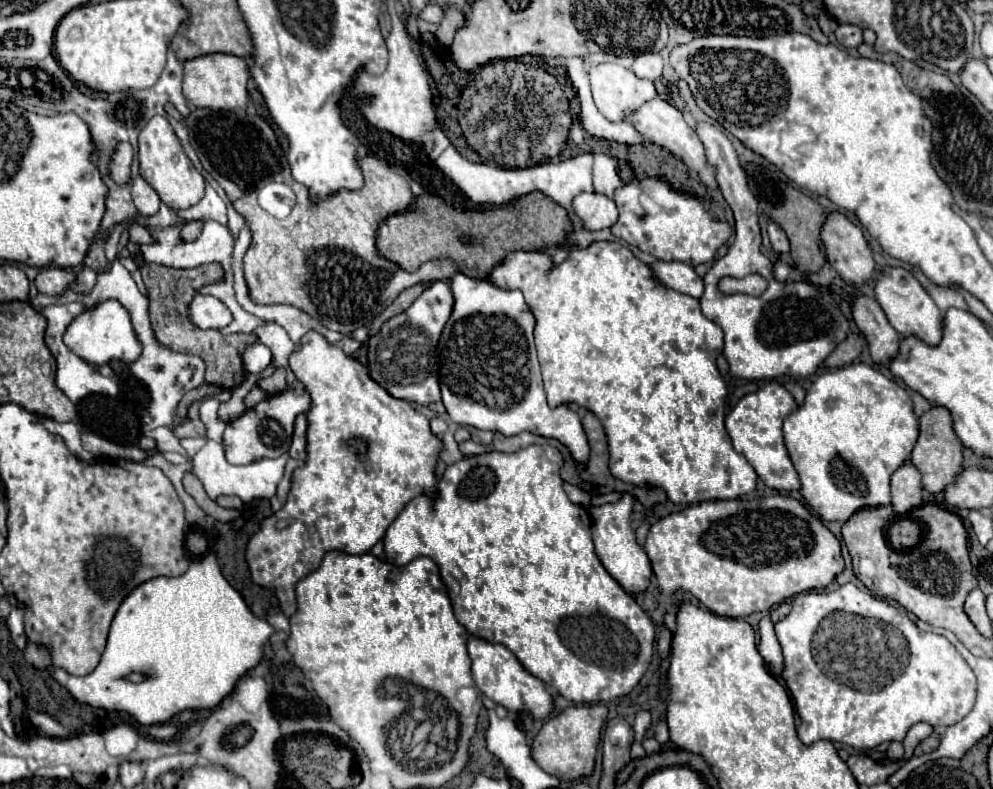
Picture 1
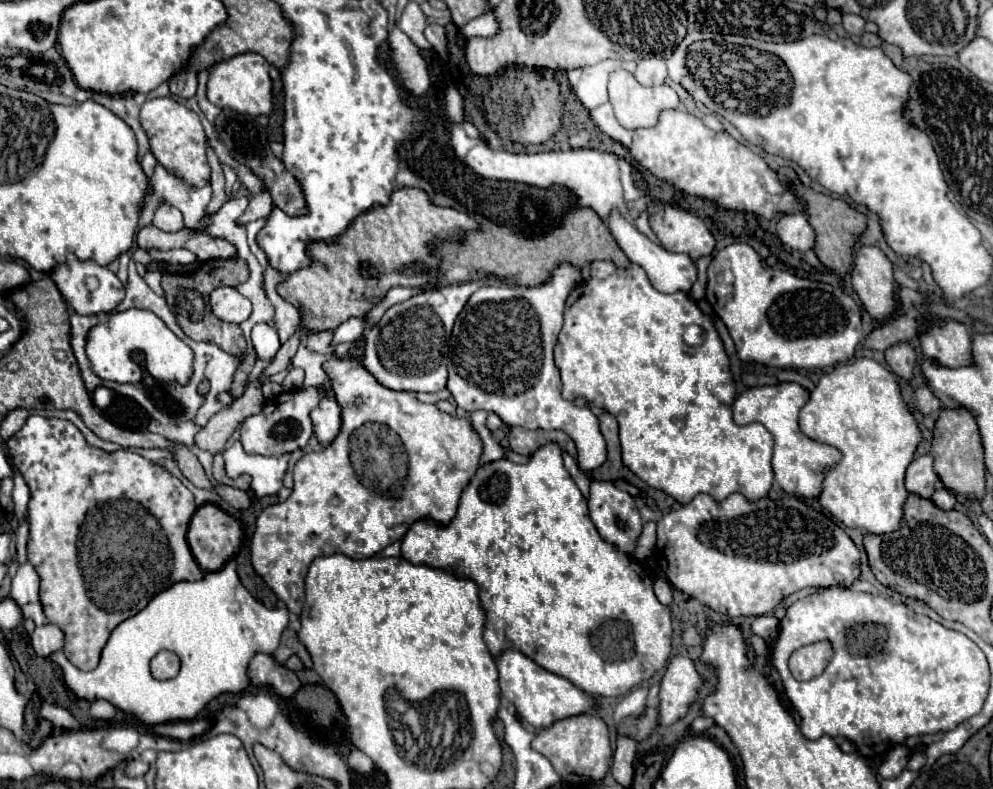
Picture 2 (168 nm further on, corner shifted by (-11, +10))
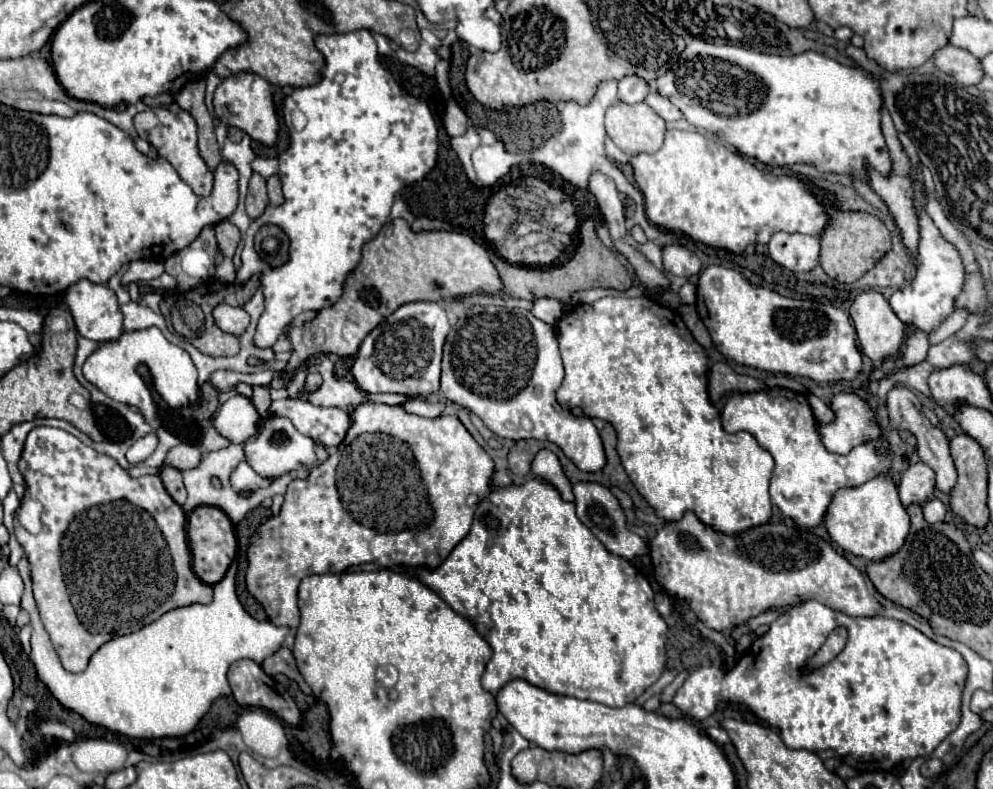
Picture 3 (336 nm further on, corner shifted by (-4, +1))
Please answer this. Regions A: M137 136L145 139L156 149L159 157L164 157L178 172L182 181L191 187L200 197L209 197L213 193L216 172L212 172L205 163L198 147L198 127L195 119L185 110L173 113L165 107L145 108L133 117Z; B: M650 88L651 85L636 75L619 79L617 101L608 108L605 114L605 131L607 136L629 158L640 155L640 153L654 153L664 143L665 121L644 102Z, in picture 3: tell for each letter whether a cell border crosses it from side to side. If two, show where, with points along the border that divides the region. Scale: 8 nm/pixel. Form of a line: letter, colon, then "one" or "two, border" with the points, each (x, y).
A: one
B: two, border (617, 100), (619, 99), (628, 104), (643, 102)

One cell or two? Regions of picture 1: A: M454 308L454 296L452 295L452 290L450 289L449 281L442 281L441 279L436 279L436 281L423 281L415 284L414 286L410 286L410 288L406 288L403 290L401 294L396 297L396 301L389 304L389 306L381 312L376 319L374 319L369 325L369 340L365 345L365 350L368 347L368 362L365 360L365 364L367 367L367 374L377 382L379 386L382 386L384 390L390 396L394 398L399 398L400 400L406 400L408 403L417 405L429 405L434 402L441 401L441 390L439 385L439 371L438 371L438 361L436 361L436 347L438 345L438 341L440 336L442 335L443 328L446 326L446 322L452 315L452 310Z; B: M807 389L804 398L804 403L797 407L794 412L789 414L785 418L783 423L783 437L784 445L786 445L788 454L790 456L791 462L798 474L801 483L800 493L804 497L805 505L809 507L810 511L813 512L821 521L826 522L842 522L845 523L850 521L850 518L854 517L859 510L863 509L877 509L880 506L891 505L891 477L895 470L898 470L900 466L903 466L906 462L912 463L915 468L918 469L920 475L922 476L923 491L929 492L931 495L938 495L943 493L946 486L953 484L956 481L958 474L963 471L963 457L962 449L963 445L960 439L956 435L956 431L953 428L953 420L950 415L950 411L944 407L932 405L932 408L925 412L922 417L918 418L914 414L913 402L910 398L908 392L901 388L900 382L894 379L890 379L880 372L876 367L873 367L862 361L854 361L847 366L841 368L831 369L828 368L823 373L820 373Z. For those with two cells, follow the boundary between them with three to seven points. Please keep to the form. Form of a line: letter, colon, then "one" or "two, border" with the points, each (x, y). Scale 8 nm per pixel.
A: two, border (433, 281), (432, 285), (410, 305), (400, 313), (390, 317), (373, 334), (369, 335)
B: two, border (919, 418), (918, 437), (911, 449), (909, 460)

